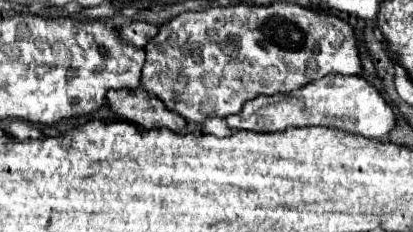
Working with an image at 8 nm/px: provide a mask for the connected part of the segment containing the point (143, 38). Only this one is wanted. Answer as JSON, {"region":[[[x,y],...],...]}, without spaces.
{"region":[[[132,21],[120,29],[120,35],[124,37],[124,41],[132,43],[134,47],[146,47],[158,29],[160,29],[158,25],[150,25],[144,21]]]}

